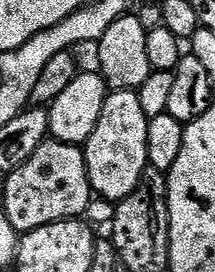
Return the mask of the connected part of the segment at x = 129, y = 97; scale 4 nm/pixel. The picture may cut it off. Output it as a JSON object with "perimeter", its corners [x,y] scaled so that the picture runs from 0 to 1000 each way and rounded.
{"perimeter":[[[530,327],[479,379],[479,423],[460,423],[460,452],[442,452],[442,482],[423,482],[423,511],[391,526],[395,596],[414,684],[437,713],[488,739],[540,746],[591,732],[628,688],[647,688],[647,658],[665,629],[693,618],[684,585],[684,452],[698,430],[665,408],[665,379],[647,379],[647,349],[614,327]]]}

